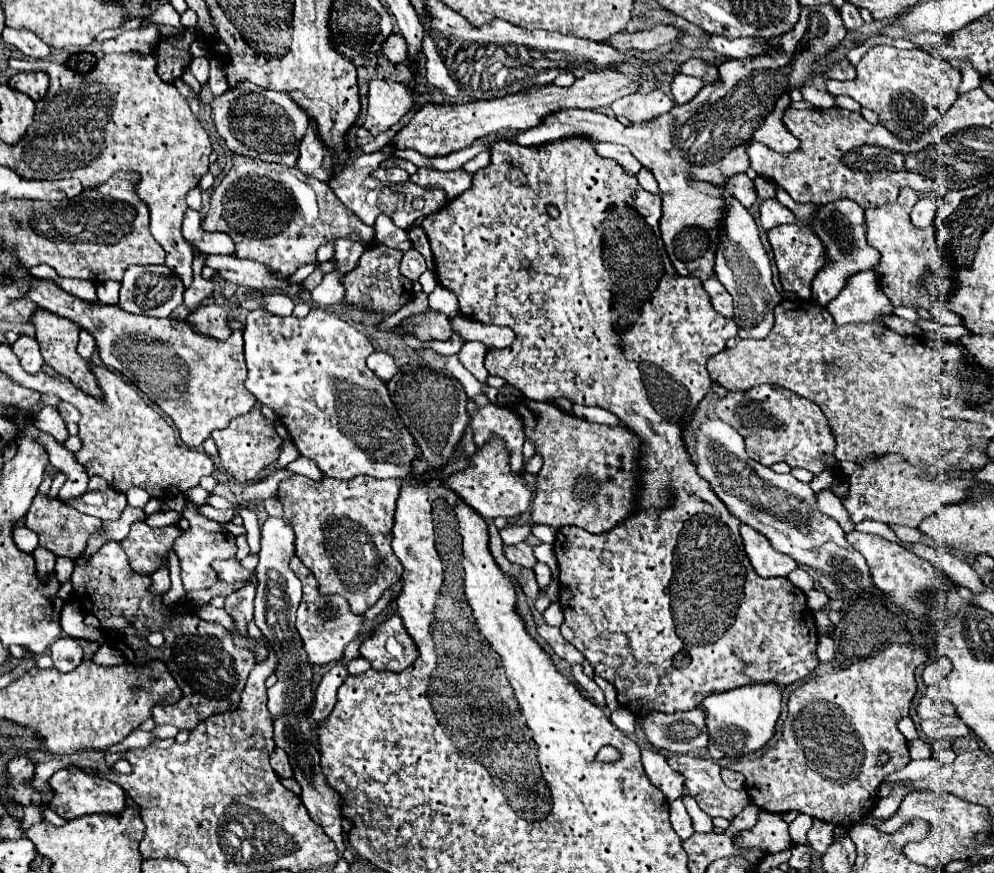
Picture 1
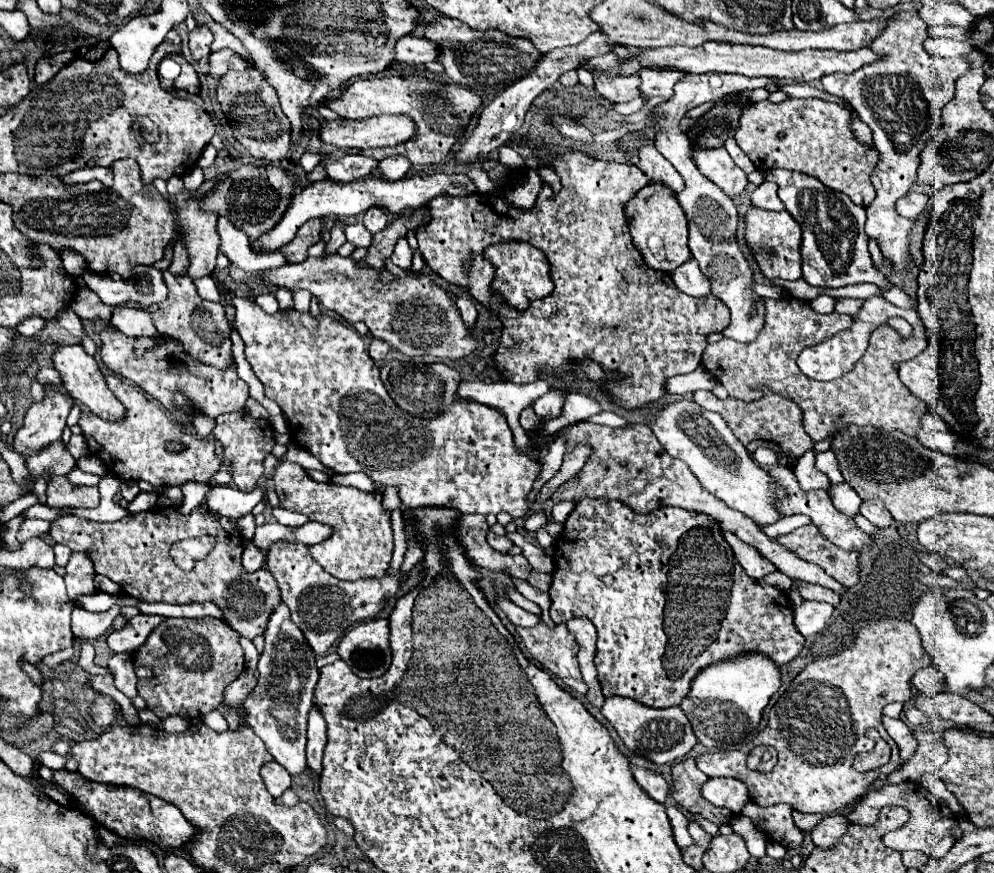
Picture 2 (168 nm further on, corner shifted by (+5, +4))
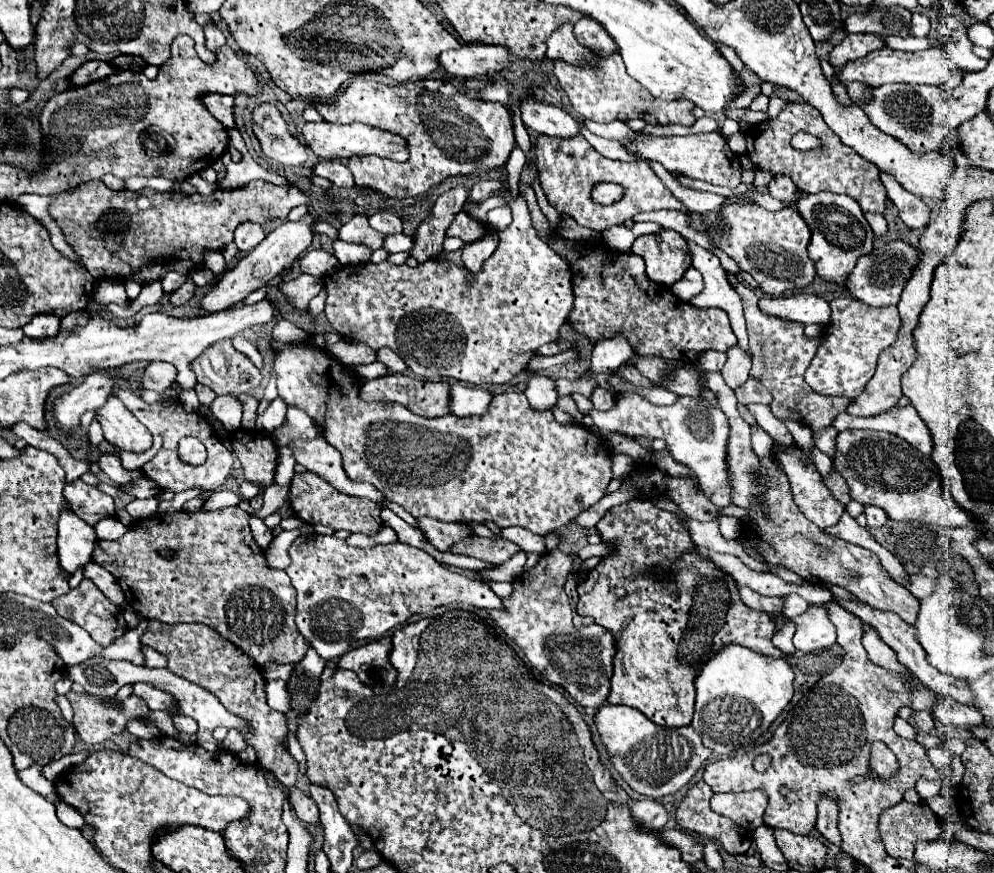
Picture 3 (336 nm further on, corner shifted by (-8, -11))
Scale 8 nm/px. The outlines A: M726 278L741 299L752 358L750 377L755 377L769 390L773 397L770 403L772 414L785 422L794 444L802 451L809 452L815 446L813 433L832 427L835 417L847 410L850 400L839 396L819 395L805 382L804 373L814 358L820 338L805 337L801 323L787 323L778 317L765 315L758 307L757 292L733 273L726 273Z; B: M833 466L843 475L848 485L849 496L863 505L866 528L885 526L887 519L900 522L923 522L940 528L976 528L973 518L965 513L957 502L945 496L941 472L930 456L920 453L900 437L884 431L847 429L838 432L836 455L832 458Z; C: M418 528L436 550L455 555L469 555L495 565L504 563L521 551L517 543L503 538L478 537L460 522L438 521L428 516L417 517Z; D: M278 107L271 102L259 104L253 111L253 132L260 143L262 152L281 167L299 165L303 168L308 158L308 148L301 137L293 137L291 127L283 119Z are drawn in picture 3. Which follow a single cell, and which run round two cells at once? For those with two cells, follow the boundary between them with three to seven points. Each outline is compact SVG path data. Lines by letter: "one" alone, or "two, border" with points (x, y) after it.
A: two, border (784, 421), (786, 419), (799, 420), (806, 424), (813, 432)
B: two, border (863, 506), (865, 504), (875, 504), (888, 517)
C: two, border (472, 534), (462, 536), (449, 551)
D: one

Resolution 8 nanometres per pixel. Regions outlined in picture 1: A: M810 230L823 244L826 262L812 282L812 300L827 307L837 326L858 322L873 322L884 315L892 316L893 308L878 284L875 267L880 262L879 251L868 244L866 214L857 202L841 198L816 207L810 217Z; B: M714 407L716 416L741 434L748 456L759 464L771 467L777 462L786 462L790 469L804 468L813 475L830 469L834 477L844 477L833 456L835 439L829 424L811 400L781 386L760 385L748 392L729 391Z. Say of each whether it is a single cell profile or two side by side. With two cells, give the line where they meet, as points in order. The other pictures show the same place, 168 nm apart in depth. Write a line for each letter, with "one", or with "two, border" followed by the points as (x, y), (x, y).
A: two, border (873, 271), (864, 270), (855, 273), (826, 306)
B: one

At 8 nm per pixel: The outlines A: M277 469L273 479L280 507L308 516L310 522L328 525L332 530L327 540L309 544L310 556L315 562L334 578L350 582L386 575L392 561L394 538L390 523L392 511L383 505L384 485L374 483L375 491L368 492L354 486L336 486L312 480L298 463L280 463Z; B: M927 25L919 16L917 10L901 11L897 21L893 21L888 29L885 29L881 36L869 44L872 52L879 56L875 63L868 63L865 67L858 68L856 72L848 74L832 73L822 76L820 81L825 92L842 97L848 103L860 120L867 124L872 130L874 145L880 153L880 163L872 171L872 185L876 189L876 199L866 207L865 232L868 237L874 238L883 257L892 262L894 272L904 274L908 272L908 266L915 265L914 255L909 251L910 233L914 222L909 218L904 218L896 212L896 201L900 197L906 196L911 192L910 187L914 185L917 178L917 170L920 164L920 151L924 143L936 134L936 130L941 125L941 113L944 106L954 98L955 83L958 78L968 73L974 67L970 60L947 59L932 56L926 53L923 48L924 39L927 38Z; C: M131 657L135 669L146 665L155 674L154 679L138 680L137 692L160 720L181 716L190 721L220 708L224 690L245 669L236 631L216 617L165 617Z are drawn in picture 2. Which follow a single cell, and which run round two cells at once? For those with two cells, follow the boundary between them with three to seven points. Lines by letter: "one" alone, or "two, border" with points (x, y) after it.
A: one
B: one
C: one

